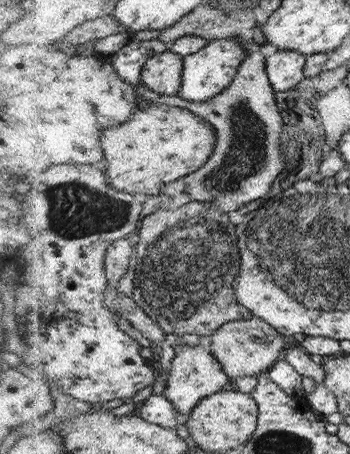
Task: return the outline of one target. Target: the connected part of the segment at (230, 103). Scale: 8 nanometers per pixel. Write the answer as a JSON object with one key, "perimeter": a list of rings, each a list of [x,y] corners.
{"perimeter":[[[250,34],[239,37],[244,40],[248,49],[248,58],[238,71],[236,80],[217,97],[207,102],[195,102],[177,95],[161,96],[150,90],[145,97],[151,104],[169,104],[190,109],[203,116],[216,129],[218,146],[211,163],[185,178],[188,183],[185,193],[193,201],[201,201],[215,205],[223,213],[231,213],[253,203],[257,199],[267,197],[273,189],[275,179],[283,171],[283,117],[277,105],[276,89],[268,74],[268,58],[263,55],[263,44],[255,41]]]}

